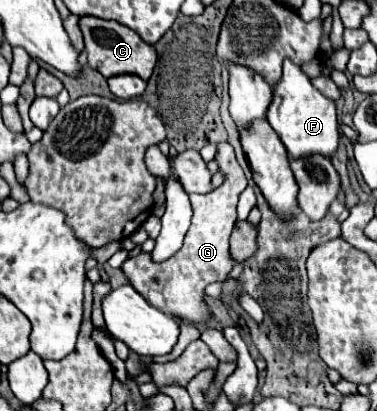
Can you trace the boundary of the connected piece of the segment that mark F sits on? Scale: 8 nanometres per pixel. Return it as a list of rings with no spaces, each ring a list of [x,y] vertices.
[[[289,58],[283,62],[283,76],[273,86],[273,102],[269,104],[267,120],[271,128],[279,134],[291,158],[301,158],[305,154],[331,156],[339,146],[339,124],[335,114],[335,102],[325,98],[313,84],[311,78]]]

